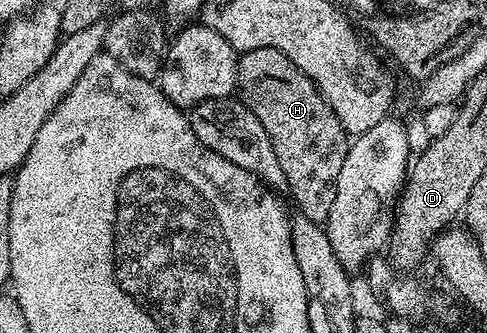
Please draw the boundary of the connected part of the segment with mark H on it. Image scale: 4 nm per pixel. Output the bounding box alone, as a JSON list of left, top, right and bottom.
[236,49,348,224]

